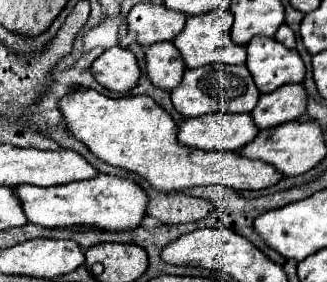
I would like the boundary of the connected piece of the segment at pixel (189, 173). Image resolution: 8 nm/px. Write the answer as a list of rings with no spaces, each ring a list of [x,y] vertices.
[[[79,89],[61,99],[61,113],[71,133],[83,141],[93,155],[109,165],[139,173],[159,191],[181,191],[185,187],[227,185],[231,189],[265,189],[283,177],[261,159],[247,159],[231,151],[201,151],[177,141],[177,123],[151,97],[107,97],[93,89]]]

